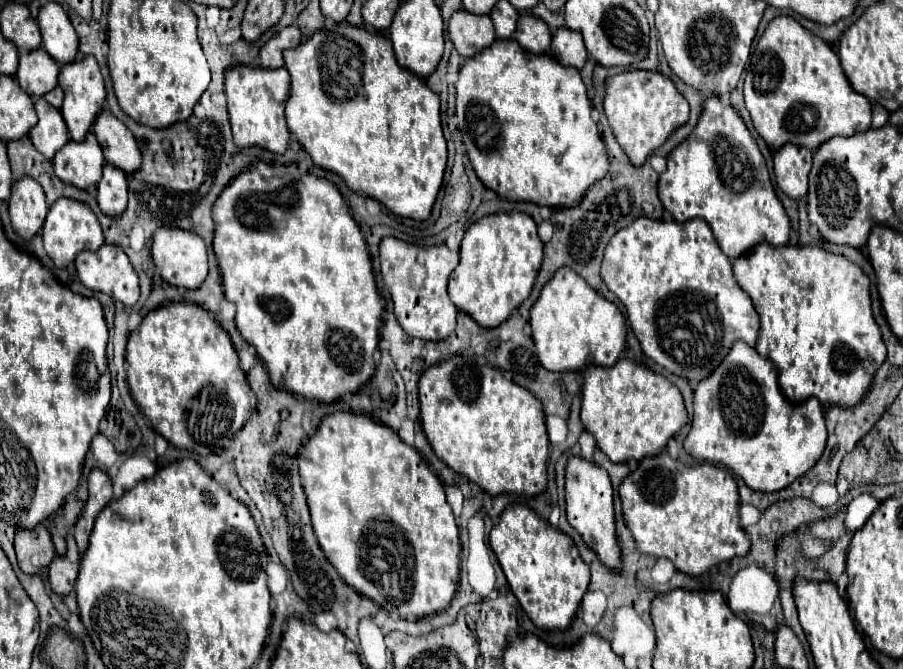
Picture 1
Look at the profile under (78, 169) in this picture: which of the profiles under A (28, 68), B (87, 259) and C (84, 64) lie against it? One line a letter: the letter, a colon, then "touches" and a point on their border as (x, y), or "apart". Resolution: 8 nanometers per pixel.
A: apart
B: apart
C: touches (81, 140)

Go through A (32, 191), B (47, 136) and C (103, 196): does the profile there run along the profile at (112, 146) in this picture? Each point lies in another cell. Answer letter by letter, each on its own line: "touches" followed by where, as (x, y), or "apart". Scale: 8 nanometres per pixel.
A: apart
B: apart
C: touches (118, 168)

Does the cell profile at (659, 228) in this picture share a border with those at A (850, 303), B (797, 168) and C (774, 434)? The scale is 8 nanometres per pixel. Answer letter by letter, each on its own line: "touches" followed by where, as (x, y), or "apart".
A: touches (749, 299)
B: apart
C: touches (725, 358)

